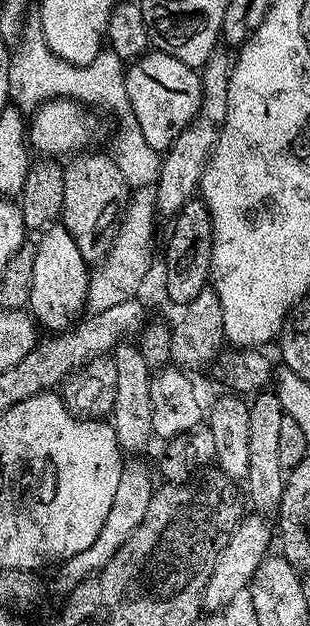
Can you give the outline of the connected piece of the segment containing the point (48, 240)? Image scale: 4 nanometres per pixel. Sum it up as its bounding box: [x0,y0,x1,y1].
[27,223,91,330]

